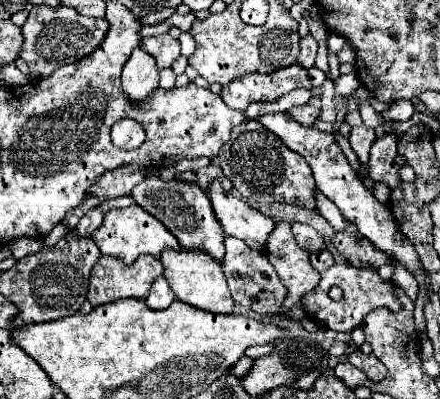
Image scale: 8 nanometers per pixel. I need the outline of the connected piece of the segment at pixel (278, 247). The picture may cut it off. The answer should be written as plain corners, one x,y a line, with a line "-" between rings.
275,222
269,242
265,244
265,254
269,254
269,262
275,266
279,280
287,288
283,302
283,314
287,316
291,306
319,284
319,272
311,266
309,252
297,246
289,222

